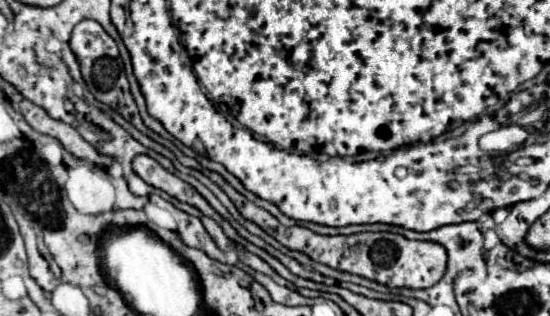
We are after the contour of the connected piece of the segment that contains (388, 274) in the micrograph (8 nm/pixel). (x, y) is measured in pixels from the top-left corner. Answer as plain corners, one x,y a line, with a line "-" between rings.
203,170
237,206
243,218
255,222
261,226
267,234
271,234
277,242
287,246
289,250
297,250
307,254
311,260
317,260
329,268
357,274
369,280
375,280
379,284
385,284
389,288
431,288
437,284
443,274
445,274
445,264
447,264
447,252
441,244
435,242
419,242
419,240
407,240
401,234
391,234
391,232
363,232
363,234
353,234
353,236
319,236
313,234
307,228
301,226
291,226
283,228
267,210
257,208
253,202
249,202
245,196
241,196
237,190
233,190
219,174

